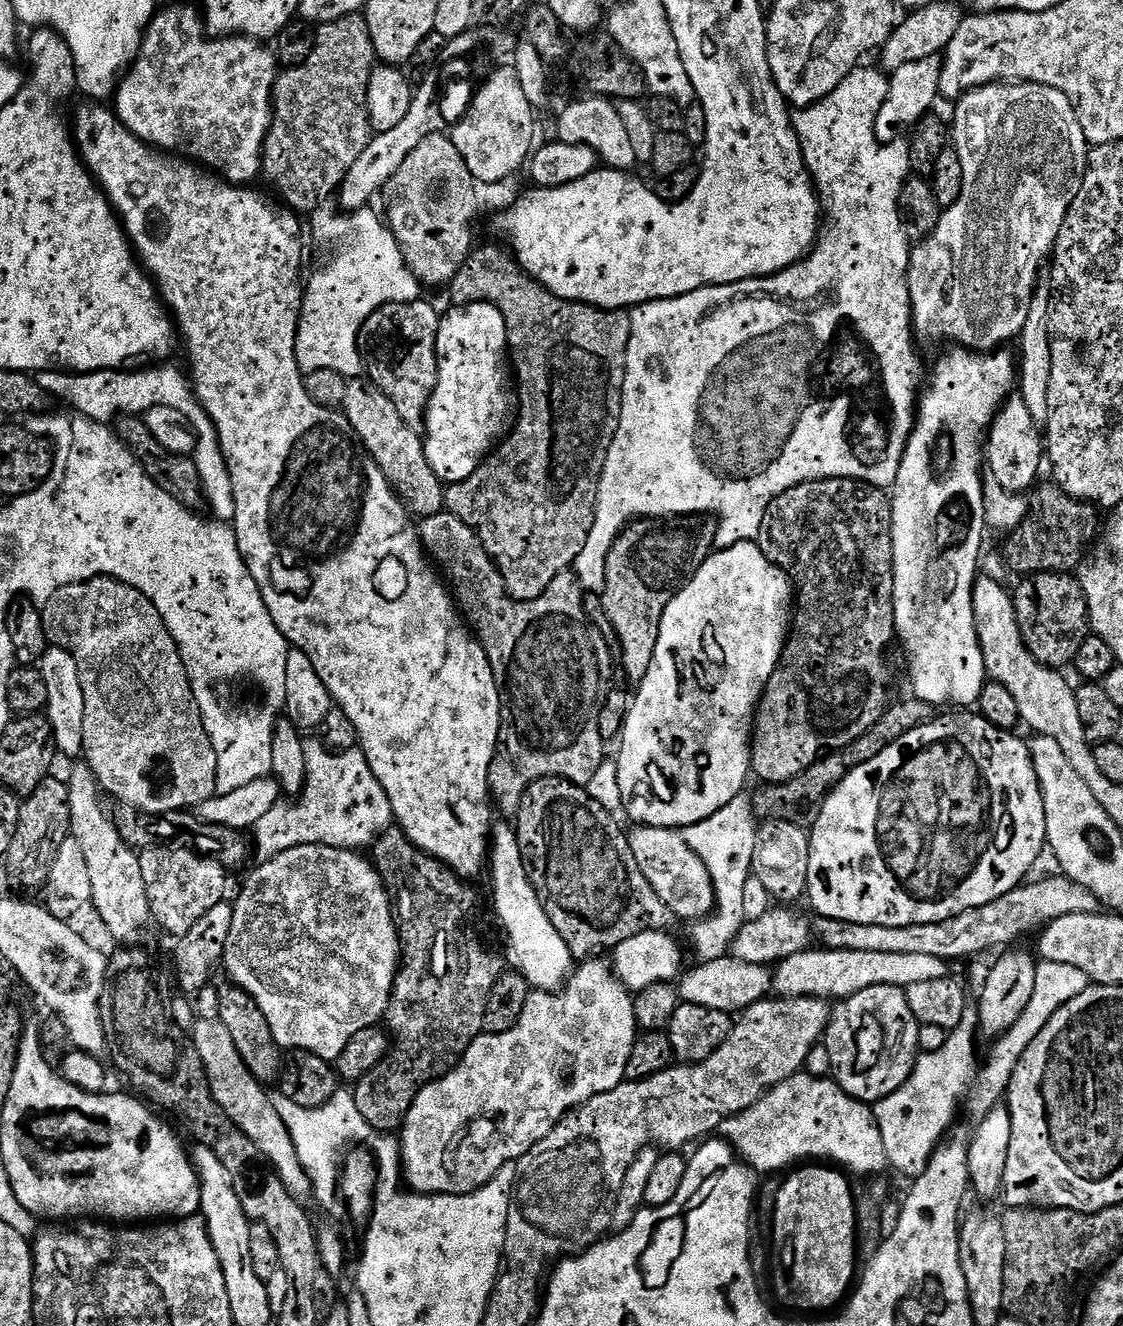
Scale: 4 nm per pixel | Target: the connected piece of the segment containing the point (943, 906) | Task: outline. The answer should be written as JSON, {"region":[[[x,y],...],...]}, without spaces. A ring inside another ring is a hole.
{"region":[[[985,727],[984,741],[976,740],[973,744],[966,742],[929,743],[917,756],[908,758],[908,768],[900,772],[900,777],[888,788],[888,856],[892,856],[892,868],[900,872],[900,884],[896,884],[896,896],[912,896],[912,908],[916,908],[916,900],[920,900],[920,916],[912,912],[912,920],[920,920],[924,924],[941,924],[947,920],[963,917],[963,912],[972,912],[975,908],[984,908],[987,904],[1003,901],[1028,875],[1032,867],[1040,860],[1040,855],[1049,847],[1048,840],[1048,808],[1044,805],[1044,792],[1040,789],[1040,776],[1028,748],[1011,731],[1000,731],[996,727]]]}

